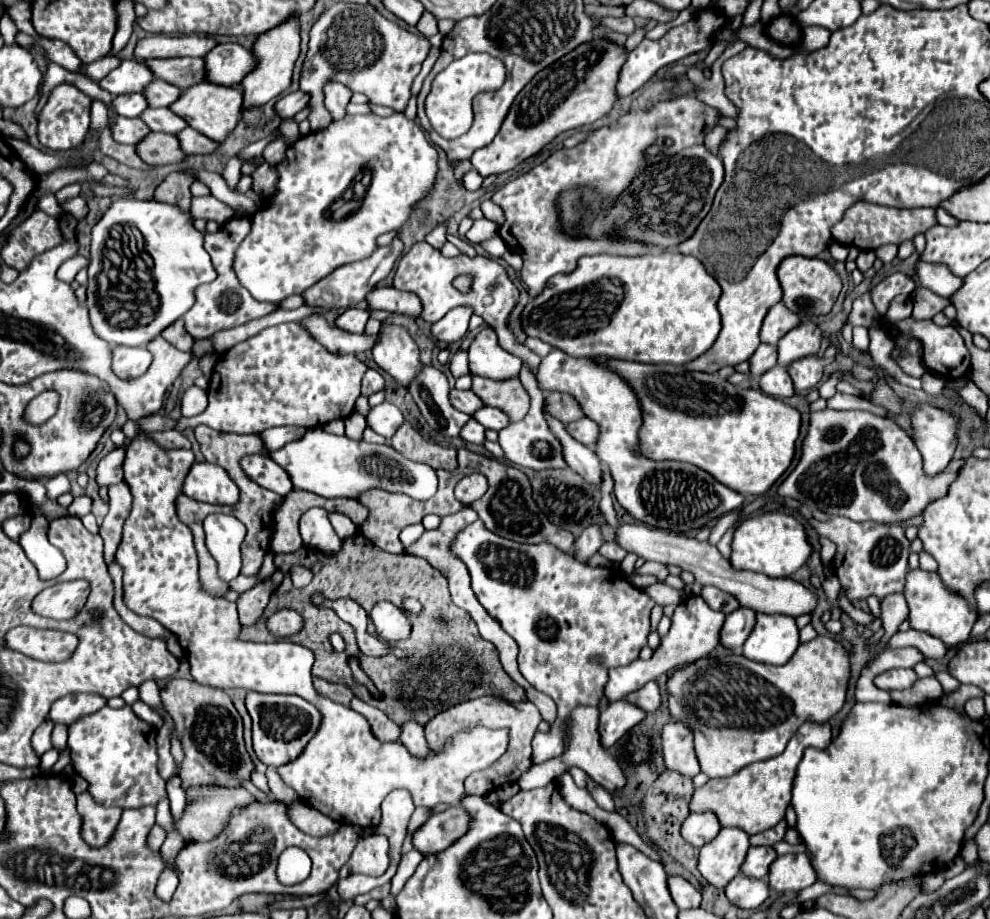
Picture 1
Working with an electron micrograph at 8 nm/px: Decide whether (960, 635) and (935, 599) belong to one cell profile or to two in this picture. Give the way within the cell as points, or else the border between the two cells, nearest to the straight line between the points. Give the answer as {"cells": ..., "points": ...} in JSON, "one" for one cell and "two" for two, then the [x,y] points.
{"cells":"one","points":[[961,627]]}

